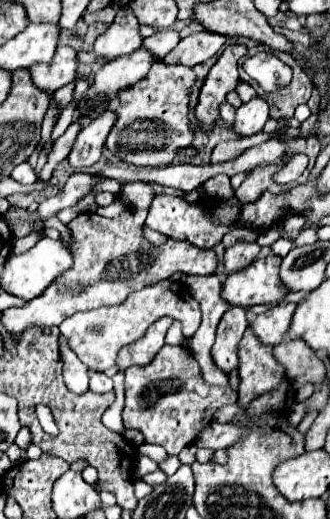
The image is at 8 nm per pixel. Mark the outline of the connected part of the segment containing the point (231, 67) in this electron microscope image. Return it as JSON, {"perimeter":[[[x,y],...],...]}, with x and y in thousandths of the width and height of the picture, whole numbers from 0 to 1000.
{"perimeter":[[[694,85],[633,135],[603,177],[603,197],[591,204],[591,224],[609,250],[627,254],[645,250],[664,227],[664,208],[682,197],[682,185],[724,162],[718,119],[742,104],[748,104],[742,85]]]}

